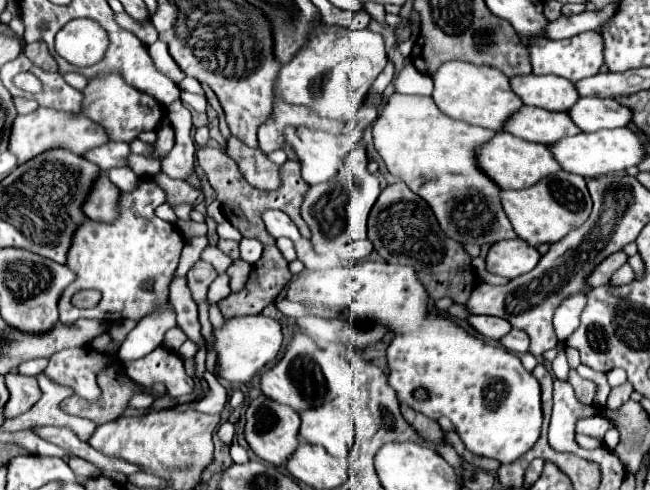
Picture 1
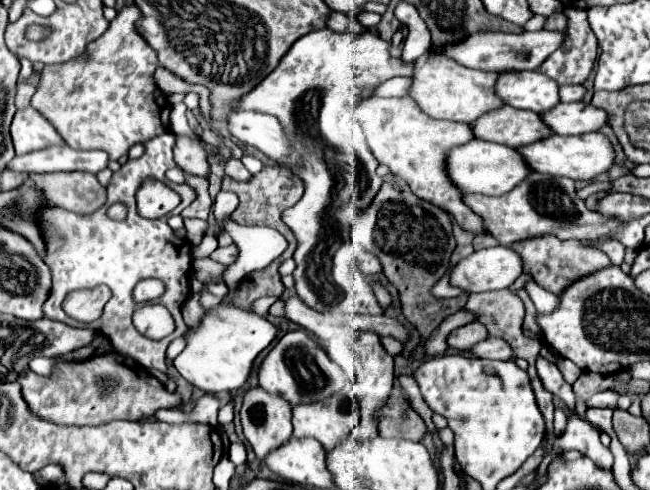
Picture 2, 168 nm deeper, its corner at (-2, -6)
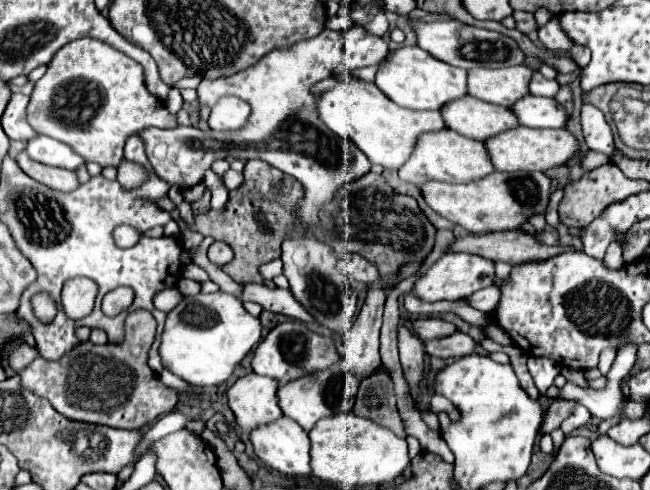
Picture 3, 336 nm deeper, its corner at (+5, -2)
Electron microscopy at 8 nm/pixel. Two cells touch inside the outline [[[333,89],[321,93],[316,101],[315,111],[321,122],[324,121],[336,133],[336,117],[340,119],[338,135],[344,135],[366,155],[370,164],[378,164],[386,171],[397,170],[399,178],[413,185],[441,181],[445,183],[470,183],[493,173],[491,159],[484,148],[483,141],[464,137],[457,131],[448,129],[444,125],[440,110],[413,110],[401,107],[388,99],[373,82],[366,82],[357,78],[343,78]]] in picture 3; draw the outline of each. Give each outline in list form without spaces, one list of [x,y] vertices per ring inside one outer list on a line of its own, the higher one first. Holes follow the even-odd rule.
[[[343,78],[333,89],[321,93],[315,111],[336,133],[336,117],[340,119],[338,135],[344,135],[366,155],[370,164],[378,164],[389,170],[400,170],[414,149],[416,138],[429,131],[445,127],[440,110],[413,110],[401,107],[388,99],[373,82],[357,78]]]
[[[443,127],[439,131],[429,131],[416,138],[410,157],[400,170],[397,170],[397,174],[402,181],[413,185],[433,181],[458,184],[482,179],[493,171],[494,167],[483,141],[475,141]]]

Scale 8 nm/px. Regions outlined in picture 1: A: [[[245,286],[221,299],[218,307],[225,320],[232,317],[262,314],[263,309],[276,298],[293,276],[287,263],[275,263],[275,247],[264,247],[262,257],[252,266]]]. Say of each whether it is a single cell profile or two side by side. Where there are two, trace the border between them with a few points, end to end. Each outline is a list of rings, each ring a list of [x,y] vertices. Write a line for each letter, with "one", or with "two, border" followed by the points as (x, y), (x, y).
A: one

